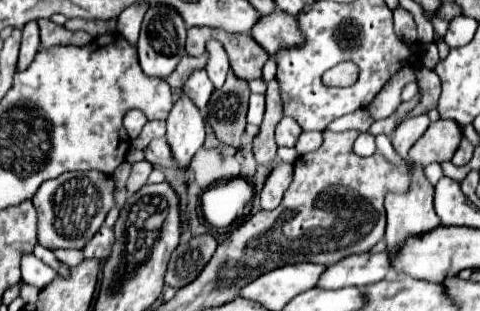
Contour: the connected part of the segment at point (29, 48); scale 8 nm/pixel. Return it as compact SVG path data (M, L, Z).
M33 20L33 22L27 22L23 26L23 40L21 40L21 52L19 52L17 70L25 70L33 62L35 54L39 52L39 48L41 48L39 46L39 26Z

